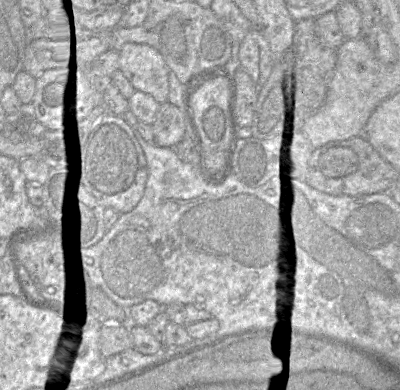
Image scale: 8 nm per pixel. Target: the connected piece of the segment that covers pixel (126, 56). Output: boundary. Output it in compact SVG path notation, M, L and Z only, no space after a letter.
M127 43L119 54L119 70L135 90L151 95L159 104L168 101L170 69L157 49L147 44Z

